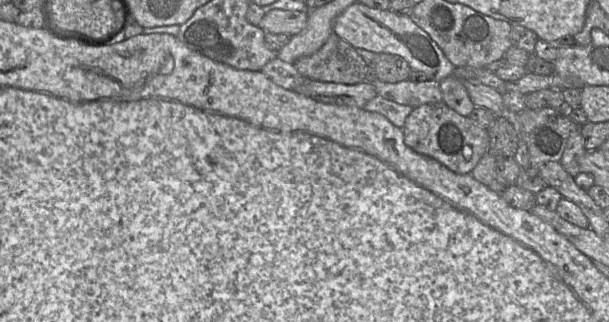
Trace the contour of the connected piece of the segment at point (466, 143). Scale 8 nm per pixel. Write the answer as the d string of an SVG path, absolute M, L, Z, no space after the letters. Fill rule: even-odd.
M443 101L413 108L402 130L406 146L421 155L439 161L457 174L470 174L489 151L488 130L480 127L469 116L458 114Z

